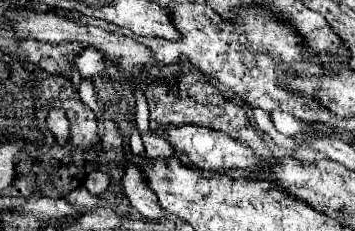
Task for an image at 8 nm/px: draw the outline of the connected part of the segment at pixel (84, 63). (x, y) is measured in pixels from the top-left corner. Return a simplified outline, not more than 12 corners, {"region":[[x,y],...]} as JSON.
{"region":[[88,48],[74,60],[84,78],[100,74],[106,58],[100,50]]}

